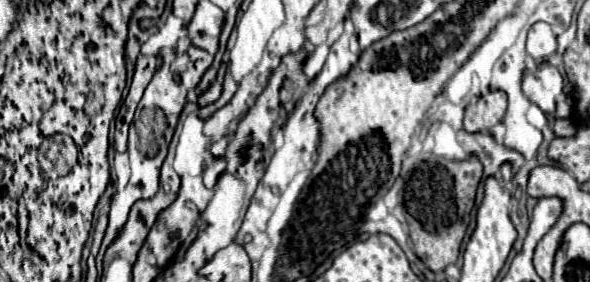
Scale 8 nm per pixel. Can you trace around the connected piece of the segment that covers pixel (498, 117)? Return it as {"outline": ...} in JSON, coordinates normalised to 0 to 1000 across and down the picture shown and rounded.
{"outline":[[[831,323],[831,330],[817,337],[805,369],[792,376],[785,450],[795,472],[807,472],[810,457],[831,457],[834,443],[851,429],[854,401],[858,401],[858,330]]]}

